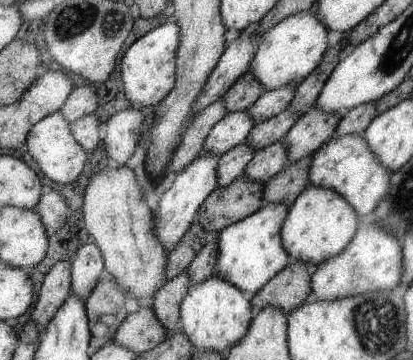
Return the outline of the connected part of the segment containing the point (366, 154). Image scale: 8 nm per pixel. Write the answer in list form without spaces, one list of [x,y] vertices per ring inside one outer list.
[[[335,135],[314,154],[310,169],[310,184],[340,193],[360,215],[372,214],[388,194],[393,173],[376,156],[363,135]]]

